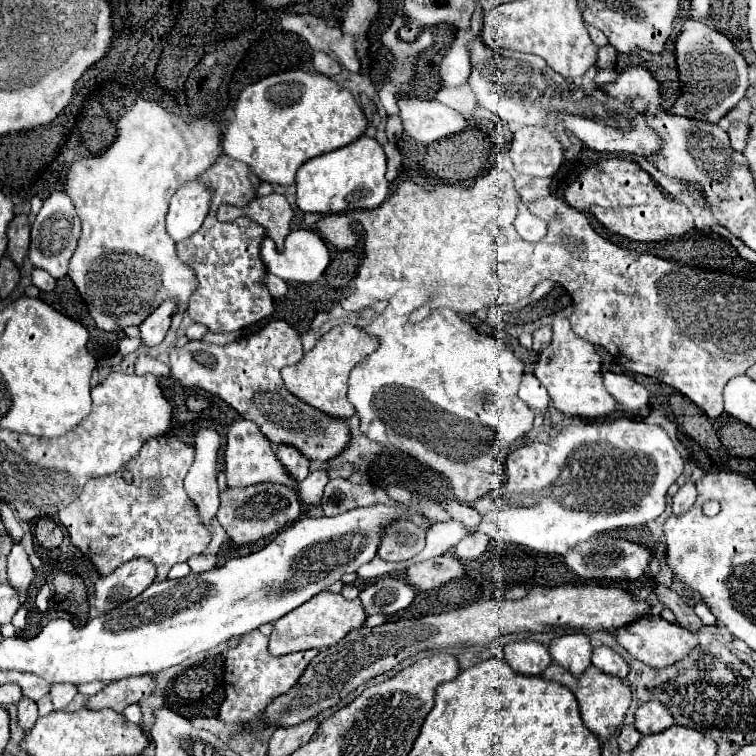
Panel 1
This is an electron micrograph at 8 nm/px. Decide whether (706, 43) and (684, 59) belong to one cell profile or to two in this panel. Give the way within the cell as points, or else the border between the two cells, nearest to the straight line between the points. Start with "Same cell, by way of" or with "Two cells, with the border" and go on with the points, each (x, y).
Same cell, by way of (682, 49)

